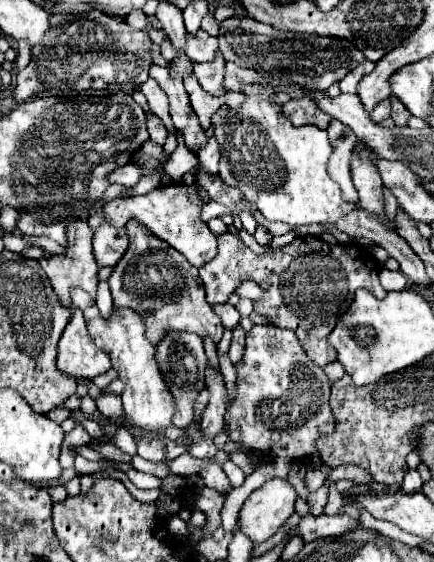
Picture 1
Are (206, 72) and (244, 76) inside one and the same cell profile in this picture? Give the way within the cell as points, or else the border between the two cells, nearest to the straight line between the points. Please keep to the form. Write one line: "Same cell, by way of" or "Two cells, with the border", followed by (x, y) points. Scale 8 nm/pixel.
Two cells, with the border (227, 62), (225, 66), (223, 80), (223, 88), (226, 88), (227, 90)

